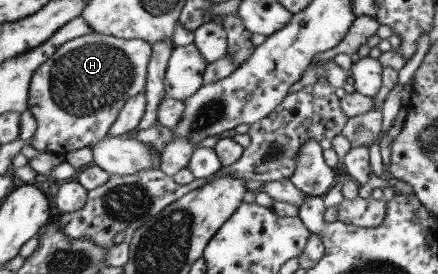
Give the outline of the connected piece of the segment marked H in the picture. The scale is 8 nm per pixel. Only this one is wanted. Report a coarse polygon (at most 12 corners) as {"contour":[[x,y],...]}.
{"contour":[[93,32],[33,75],[31,146],[94,147],[153,46]]}

